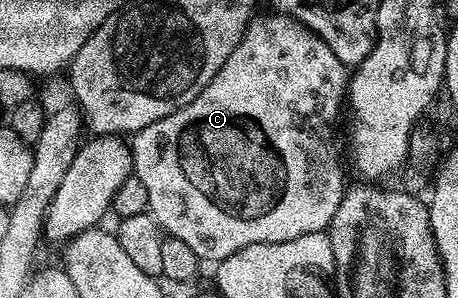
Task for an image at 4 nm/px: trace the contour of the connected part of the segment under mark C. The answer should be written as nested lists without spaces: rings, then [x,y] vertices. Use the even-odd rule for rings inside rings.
[[[254,16],[246,27],[241,42],[235,47],[235,51],[231,51],[227,63],[219,67],[211,83],[203,87],[203,91],[191,104],[167,115],[167,119],[159,119],[143,127],[131,137],[133,172],[141,180],[143,187],[147,187],[148,212],[152,213],[168,236],[183,239],[183,243],[187,243],[187,247],[191,247],[191,251],[195,251],[195,255],[202,262],[222,261],[227,259],[227,255],[235,255],[235,251],[253,243],[283,243],[299,235],[328,230],[335,211],[339,211],[339,203],[347,192],[345,173],[341,170],[341,153],[337,150],[336,139],[333,138],[333,128],[336,127],[337,116],[340,115],[341,109],[343,113],[343,106],[347,101],[350,70],[335,55],[335,51],[331,51],[331,47],[327,47],[327,43],[323,43],[303,23],[293,17],[272,16]]]

